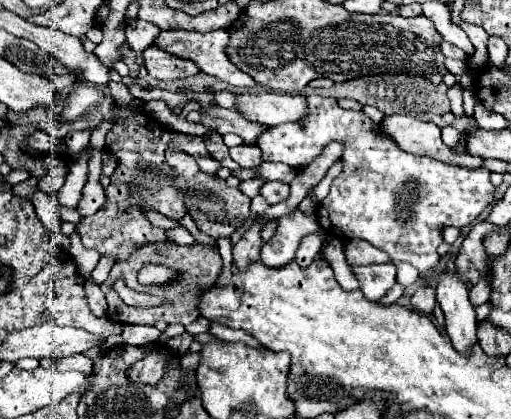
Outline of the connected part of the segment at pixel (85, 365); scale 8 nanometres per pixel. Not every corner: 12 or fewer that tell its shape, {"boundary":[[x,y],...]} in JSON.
{"boundary":[[82,354],[60,360],[60,368],[92,372],[94,362]]}

